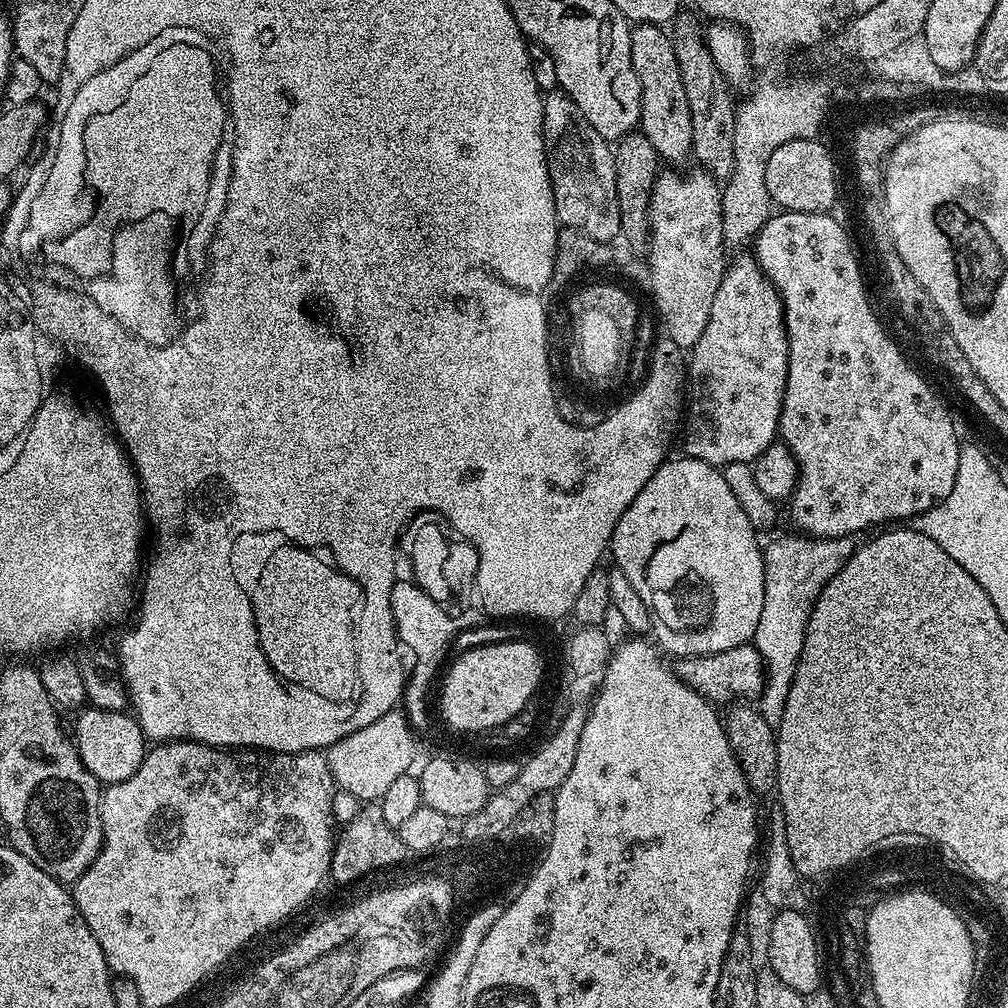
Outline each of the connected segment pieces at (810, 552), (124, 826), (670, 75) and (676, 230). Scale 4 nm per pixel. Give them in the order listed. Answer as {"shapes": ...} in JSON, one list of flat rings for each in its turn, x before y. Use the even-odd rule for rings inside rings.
{"shapes":[[[795,535,784,536,763,549,764,605,758,617,756,633,751,638,751,643,764,659,764,690,758,702,770,702,774,694,782,698,790,694,802,654,802,642,806,638,806,626,816,599,858,547,851,536]],[[169,740,149,747,144,753,142,766,117,784,103,789,100,802,103,844,96,860,71,885,72,901,82,914,90,934,104,951,109,969,116,976,125,976,138,986,142,1002,164,1005,175,1000,185,988,196,981,205,969,212,968,229,949,236,948,241,940,250,936,264,924,280,917,282,910,294,908,303,895,315,888,316,881,329,875,332,864,334,840,328,835,328,819,331,818,331,800,334,793,332,775,327,755,315,752,265,752,263,750,233,750,218,748,214,744,199,744,197,740]],[[636,24,630,34,630,58,634,74,638,74,640,83,640,111,639,131,650,138,650,146,659,154,661,161,672,166,680,166,684,159,692,156,692,131,690,130,690,101,686,99,686,85,682,82,682,70,678,70,678,58,674,58,672,37,661,25]],[[700,166,694,168,693,172,684,173,680,173,680,170,661,171,650,194,653,198,652,223,655,225,652,262,656,268,653,269,653,275,656,295,660,297,660,307,665,313,663,331,667,339,678,342,678,346,685,350,692,349,698,338,702,338,702,330,706,330,710,306,714,306,714,294,718,294,726,267,726,245,722,234,722,188,715,176]]]}

